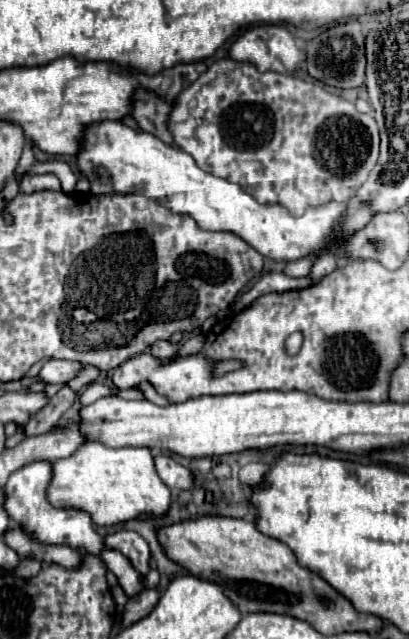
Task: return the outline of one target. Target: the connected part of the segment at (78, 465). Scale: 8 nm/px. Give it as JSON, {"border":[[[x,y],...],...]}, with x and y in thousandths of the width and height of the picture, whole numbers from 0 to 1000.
{"border":[[[213,692],[178,717],[130,723],[120,786],[130,792],[208,798],[237,823],[276,823],[335,811],[350,801],[399,808],[418,789],[418,767],[384,745],[364,701],[262,701],[242,692]]]}

